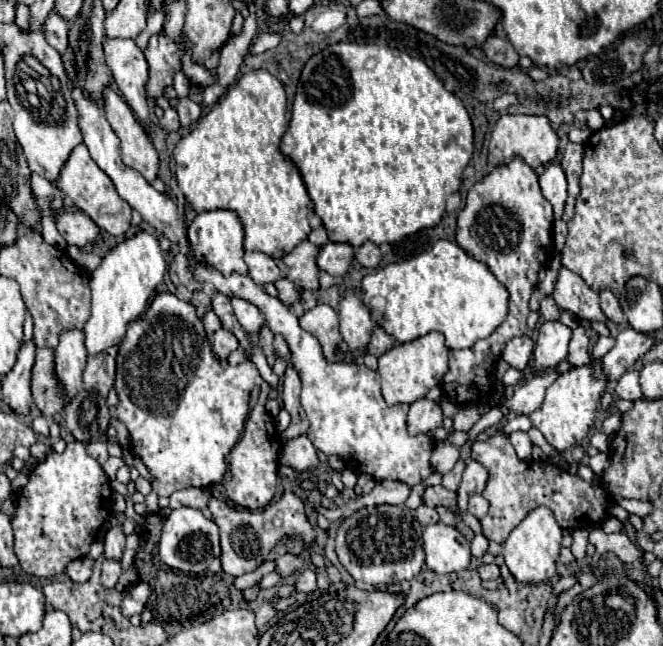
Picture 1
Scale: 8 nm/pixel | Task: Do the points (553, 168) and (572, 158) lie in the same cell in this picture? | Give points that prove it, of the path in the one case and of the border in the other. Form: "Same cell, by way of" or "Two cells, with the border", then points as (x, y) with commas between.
Two cells, with the border (558, 161), (560, 162), (560, 165), (564, 170), (567, 179), (568, 194), (567, 201), (565, 202), (564, 214), (562, 215), (561, 220)

